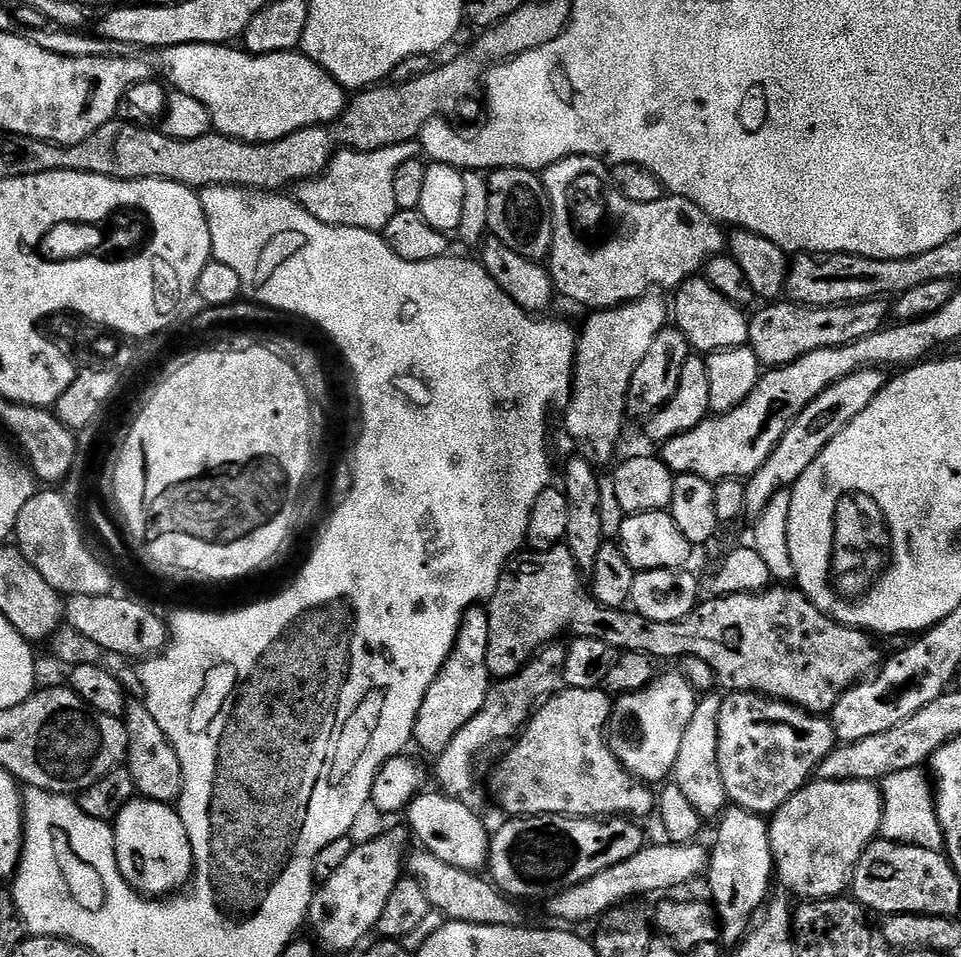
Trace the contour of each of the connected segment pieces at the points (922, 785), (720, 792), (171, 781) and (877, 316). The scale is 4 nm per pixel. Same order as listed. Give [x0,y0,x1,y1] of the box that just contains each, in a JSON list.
[[880,767,944,851],[671,694,729,821],[122,703,184,805],[747,299,890,369]]

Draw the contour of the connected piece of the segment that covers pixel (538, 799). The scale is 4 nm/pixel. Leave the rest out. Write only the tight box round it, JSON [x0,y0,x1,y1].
[492,687,654,818]

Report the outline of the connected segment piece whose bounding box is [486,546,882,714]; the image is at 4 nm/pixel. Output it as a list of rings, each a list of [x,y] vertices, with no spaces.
[[[567,546],[545,552],[528,550],[509,560],[504,575],[486,604],[490,618],[486,666],[493,678],[518,674],[518,670],[525,668],[540,649],[559,637],[556,635],[563,628],[572,628],[573,637],[598,638],[598,642],[606,642],[606,646],[620,654],[633,652],[651,656],[656,662],[679,661],[690,656],[702,658],[702,662],[714,670],[717,685],[721,689],[724,687],[728,692],[757,692],[772,700],[795,704],[805,712],[828,714],[843,692],[861,680],[869,679],[882,663],[875,635],[831,620],[795,586],[769,586],[762,592],[739,592],[733,596],[708,598],[697,604],[693,612],[686,614],[686,618],[678,618],[678,622],[650,622],[650,618],[642,618],[642,614],[635,610],[602,606],[592,596],[585,581],[583,584],[580,579],[582,573]]]

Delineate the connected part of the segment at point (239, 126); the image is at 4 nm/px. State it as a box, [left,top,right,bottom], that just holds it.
[159,44,350,144]

